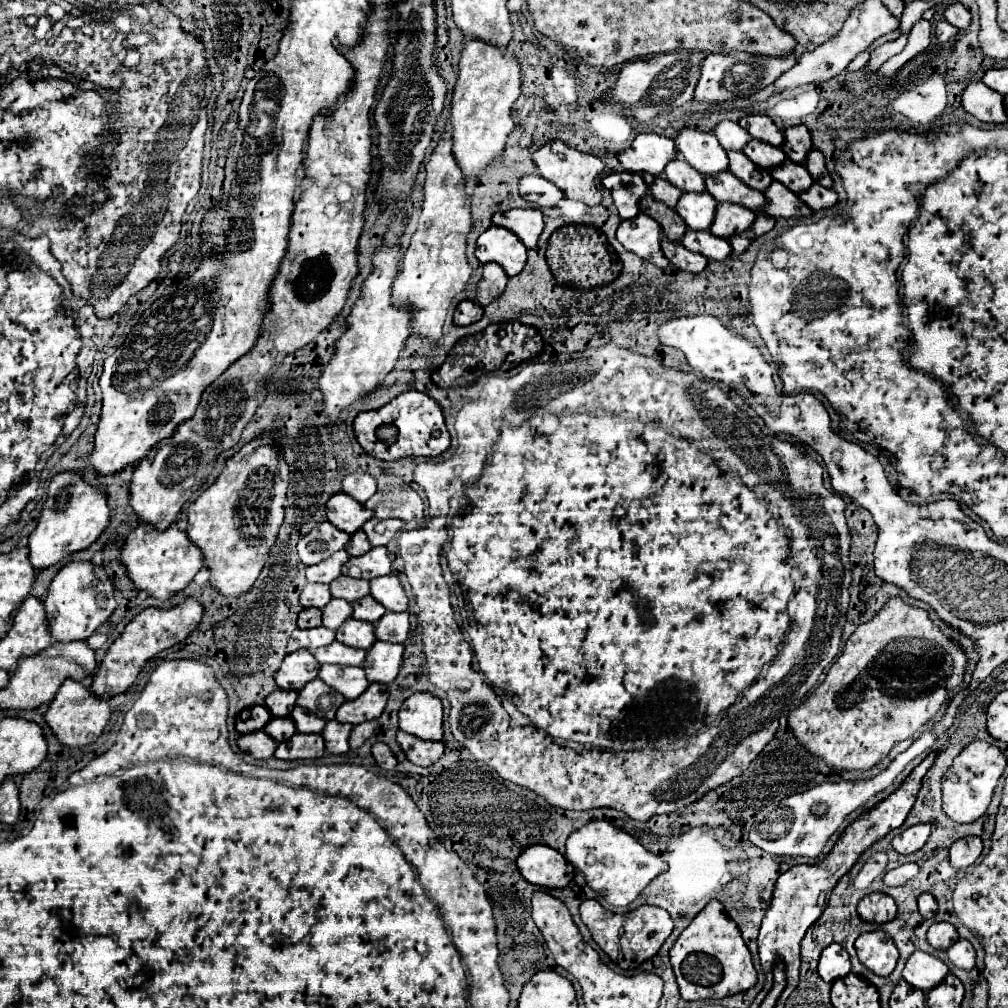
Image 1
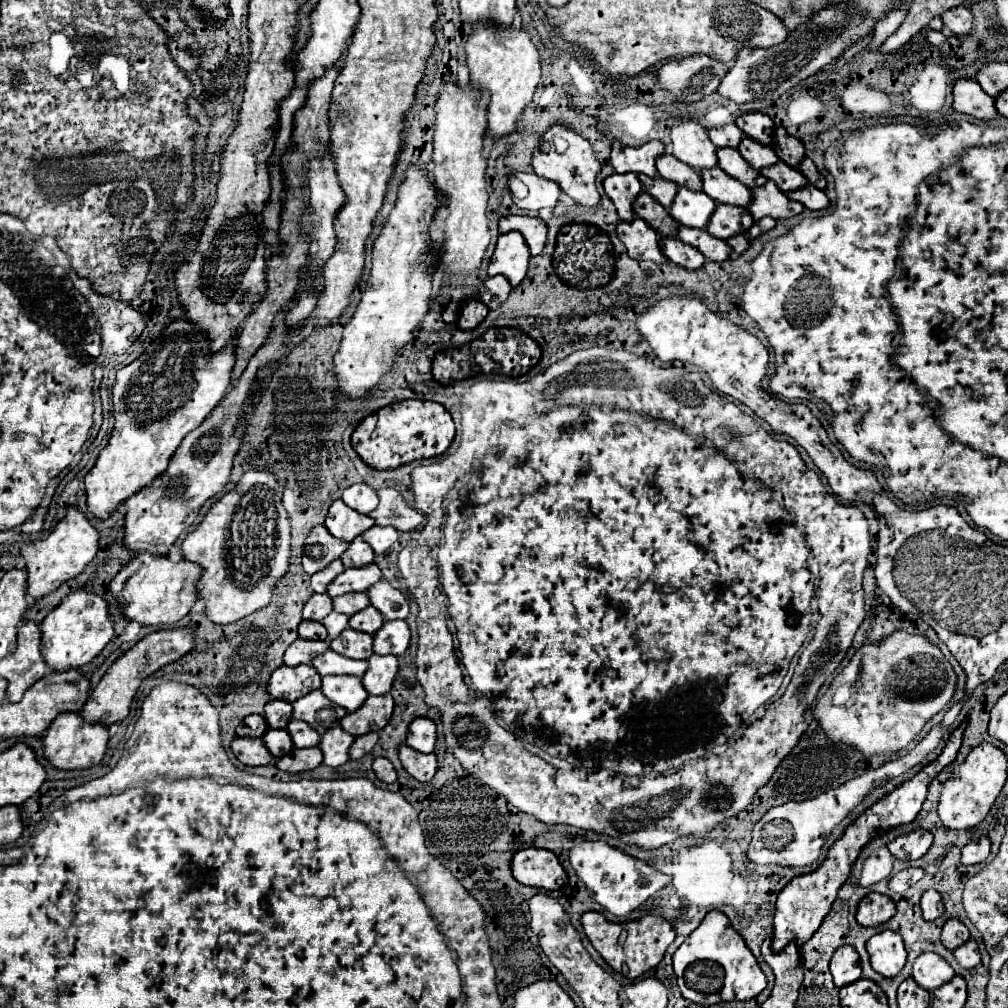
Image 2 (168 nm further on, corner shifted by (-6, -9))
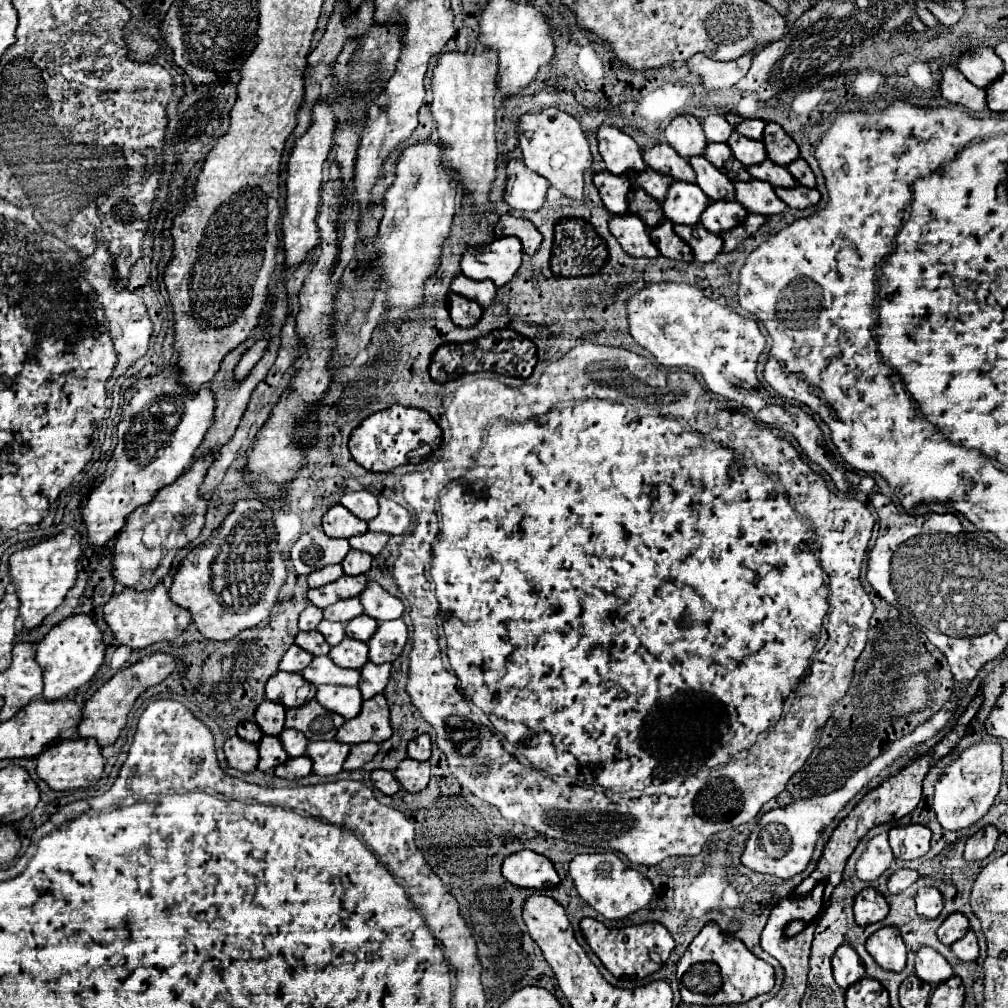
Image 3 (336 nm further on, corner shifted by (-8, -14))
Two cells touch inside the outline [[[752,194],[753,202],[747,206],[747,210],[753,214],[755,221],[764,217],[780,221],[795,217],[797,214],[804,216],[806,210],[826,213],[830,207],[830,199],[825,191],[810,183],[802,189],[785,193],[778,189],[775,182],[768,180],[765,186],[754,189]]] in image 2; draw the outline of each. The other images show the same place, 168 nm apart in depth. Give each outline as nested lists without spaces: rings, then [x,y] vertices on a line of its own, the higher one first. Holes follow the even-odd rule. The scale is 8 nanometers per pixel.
[[[768,180],[765,186],[752,191],[753,202],[747,206],[750,214],[753,214],[755,221],[764,217],[770,217],[774,220],[789,219],[797,216],[804,216],[805,206],[800,202],[795,202],[787,198],[786,193],[778,189],[775,182]]]
[[[810,183],[802,189],[786,193],[786,196],[791,200],[795,200],[795,202],[803,204],[807,211],[819,210],[826,213],[830,207],[830,199],[826,196],[825,191],[819,190],[818,187]]]

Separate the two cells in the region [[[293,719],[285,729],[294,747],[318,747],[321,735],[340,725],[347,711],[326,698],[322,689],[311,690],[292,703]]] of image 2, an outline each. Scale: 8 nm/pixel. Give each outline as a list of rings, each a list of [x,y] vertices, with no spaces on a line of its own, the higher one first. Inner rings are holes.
[[[322,689],[311,690],[292,706],[293,719],[303,720],[321,735],[340,725],[340,720],[347,714],[345,708],[328,700]]]
[[[292,719],[285,729],[290,733],[290,737],[296,748],[318,747],[320,743],[321,734],[318,734],[316,730],[313,730],[303,720]]]

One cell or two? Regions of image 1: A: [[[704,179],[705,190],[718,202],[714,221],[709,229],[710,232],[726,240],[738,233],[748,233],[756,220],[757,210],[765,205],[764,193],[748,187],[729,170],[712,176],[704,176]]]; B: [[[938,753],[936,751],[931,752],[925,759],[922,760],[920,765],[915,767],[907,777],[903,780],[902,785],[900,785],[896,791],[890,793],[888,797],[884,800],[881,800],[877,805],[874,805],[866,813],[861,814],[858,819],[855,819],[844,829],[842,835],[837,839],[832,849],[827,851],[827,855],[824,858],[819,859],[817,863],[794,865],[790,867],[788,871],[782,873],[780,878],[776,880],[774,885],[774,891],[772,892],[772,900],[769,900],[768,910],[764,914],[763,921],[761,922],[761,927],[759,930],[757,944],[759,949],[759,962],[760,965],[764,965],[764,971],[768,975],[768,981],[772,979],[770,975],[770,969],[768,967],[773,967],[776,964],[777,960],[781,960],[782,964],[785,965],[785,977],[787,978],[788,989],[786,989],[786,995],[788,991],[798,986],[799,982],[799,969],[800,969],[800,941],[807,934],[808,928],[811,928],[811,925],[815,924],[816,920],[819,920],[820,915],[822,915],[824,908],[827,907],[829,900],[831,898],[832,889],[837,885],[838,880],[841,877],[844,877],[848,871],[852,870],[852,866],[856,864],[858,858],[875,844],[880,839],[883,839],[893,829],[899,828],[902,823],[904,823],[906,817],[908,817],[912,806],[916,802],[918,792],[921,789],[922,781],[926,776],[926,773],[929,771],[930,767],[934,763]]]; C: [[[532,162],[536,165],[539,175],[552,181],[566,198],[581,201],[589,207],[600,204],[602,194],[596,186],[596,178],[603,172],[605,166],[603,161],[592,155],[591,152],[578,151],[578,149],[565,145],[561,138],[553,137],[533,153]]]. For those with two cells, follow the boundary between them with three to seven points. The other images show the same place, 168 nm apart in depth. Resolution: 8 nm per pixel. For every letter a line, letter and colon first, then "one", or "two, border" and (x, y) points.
A: two, border (718, 203), (724, 201), (734, 202), (751, 208), (756, 212)
B: one
C: one

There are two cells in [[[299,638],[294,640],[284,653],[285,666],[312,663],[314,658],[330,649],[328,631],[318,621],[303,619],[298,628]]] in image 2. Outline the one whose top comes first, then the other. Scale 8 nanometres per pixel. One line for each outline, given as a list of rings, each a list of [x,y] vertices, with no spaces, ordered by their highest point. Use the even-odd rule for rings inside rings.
[[[303,619],[299,624],[298,628],[299,637],[305,640],[325,640],[328,639],[328,631],[326,631],[325,626],[318,621],[311,621]]]
[[[299,637],[286,649],[283,657],[284,665],[293,667],[312,663],[314,658],[326,653],[329,649],[329,641],[318,639],[305,640]]]

